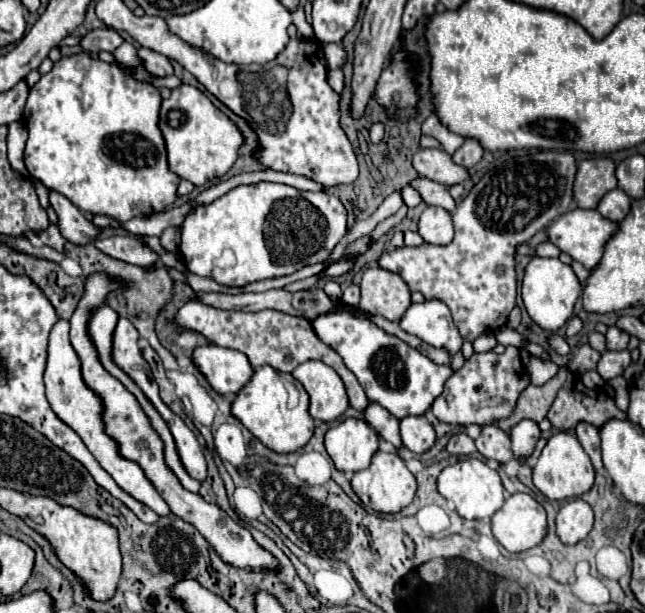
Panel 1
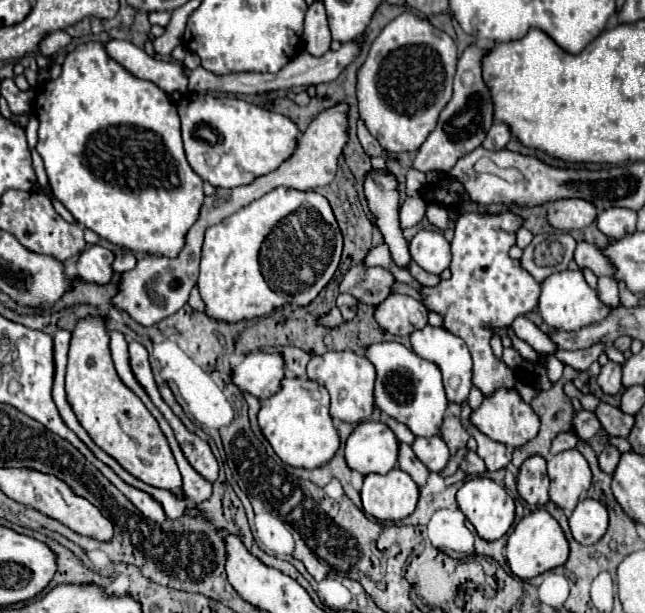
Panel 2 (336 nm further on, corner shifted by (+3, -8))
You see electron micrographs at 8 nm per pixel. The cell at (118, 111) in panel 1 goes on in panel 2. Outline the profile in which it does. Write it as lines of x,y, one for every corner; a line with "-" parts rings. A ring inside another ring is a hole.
86,42
86,44
76,46
66,56
66,60
62,64
62,74
56,80
46,82
44,88
38,92
38,96
34,100
34,114
38,116
38,122
40,122
36,150
44,160
44,168
46,168
46,174
48,174
52,194
72,212
72,216
76,218
78,224
90,228
100,238
104,238
112,244
118,244
122,248
134,250
134,252
146,252
146,254
158,254
158,256
176,256
182,250
184,236
186,236
188,228
196,222
198,210
200,210
202,200
204,200
202,178
186,162
184,148
182,148
182,138
180,138
180,118
178,118
176,106
168,100
168,96
158,86
154,86
152,82
134,78
130,72
126,72
118,62
114,62
112,58
106,56
104,46
100,42

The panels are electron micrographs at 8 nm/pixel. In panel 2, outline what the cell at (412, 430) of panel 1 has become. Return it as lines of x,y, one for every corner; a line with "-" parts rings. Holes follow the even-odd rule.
432,436
432,438
416,438
412,444
414,454
418,456
418,460
432,472
440,472
446,462
448,462
448,446
440,436

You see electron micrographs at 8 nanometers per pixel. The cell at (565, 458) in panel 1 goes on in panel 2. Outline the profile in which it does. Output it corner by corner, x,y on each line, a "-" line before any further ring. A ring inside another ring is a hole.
564,450
548,460
550,500
560,508
574,510
592,484
592,472
578,450

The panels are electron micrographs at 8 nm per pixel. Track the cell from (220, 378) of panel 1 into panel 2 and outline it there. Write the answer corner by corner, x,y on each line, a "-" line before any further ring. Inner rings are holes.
254,352
232,368
230,378
242,392
248,392
258,400
266,400
280,388
280,380
284,376
282,366
284,362
278,354

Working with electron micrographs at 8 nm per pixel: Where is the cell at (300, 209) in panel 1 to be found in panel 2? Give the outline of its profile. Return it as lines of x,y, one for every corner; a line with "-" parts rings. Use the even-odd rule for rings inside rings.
274,188
262,198
240,208
220,224
210,226
204,234
200,278
198,288
206,304
206,314
224,320
238,322
264,316
286,304
310,304
320,290
332,280
342,254
342,234
332,214
328,200
318,192
300,192
290,188

